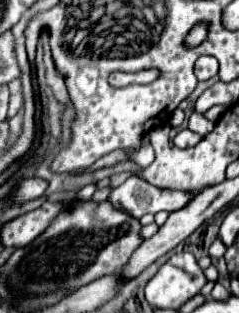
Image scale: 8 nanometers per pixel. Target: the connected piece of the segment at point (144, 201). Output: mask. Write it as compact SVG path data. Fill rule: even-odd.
M131 175L123 185L111 191L109 199L111 205L119 211L129 213L135 219L141 219L145 213L159 213L159 211L177 211L185 207L197 193L183 193L183 197L173 197L173 191L163 191L159 187L151 187L147 181Z

